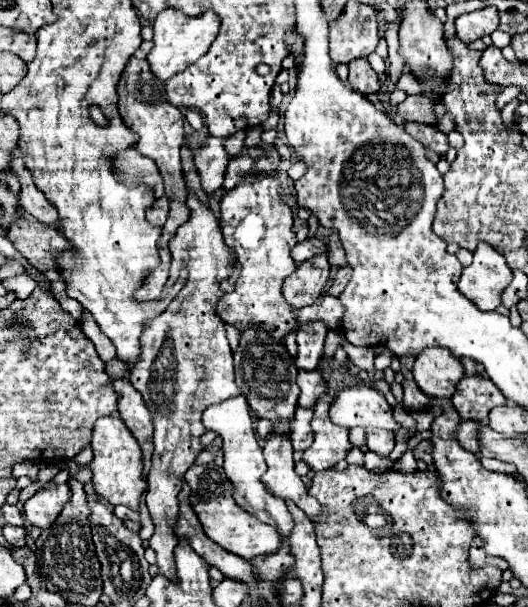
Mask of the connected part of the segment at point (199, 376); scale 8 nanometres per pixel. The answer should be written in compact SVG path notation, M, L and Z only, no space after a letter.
M188 193L186 203L190 207L190 219L176 231L174 239L170 241L170 251L182 255L182 261L188 269L188 281L164 313L146 321L140 337L142 361L138 361L130 371L130 381L142 393L144 403L154 419L154 455L148 473L146 505L154 521L150 547L156 551L156 565L160 573L164 573L168 579L174 579L172 565L168 565L172 563L172 553L168 551L174 551L178 545L178 539L172 531L178 517L176 497L180 493L184 473L202 451L198 441L206 431L202 425L202 411L212 403L222 403L224 399L236 397L240 393L234 383L230 343L224 323L216 313L216 303L224 295L220 281L230 277L236 257L222 239L222 223L214 211L194 193Z

